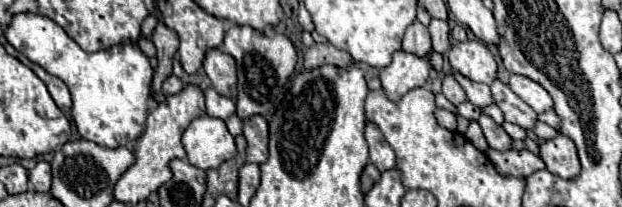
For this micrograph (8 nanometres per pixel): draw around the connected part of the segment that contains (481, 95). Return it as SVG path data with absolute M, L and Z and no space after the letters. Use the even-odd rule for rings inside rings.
M453 72L453 78L461 84L461 88L465 90L469 102L473 102L475 106L483 108L483 106L487 106L487 104L493 104L493 98L491 98L491 92L489 92L489 86L487 86L487 84L477 84L477 82L465 78L465 76L459 74L459 72Z

